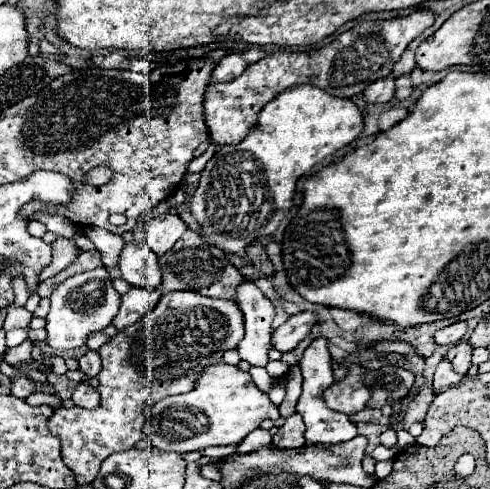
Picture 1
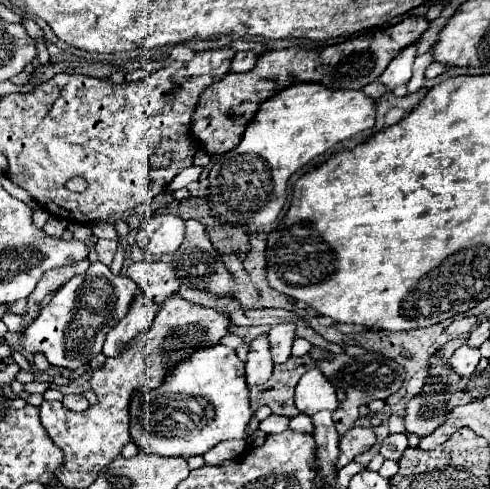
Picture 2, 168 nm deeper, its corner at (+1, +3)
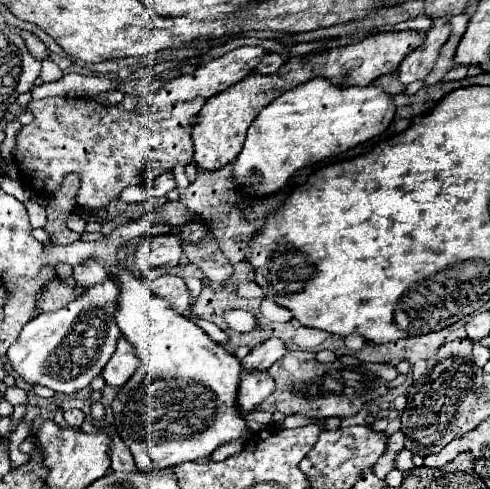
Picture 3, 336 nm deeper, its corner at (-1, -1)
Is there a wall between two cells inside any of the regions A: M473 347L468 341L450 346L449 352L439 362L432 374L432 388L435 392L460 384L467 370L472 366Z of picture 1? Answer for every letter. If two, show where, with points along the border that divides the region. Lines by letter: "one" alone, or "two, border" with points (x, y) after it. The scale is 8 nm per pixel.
A: two, border (444, 359), (453, 369), (462, 378)

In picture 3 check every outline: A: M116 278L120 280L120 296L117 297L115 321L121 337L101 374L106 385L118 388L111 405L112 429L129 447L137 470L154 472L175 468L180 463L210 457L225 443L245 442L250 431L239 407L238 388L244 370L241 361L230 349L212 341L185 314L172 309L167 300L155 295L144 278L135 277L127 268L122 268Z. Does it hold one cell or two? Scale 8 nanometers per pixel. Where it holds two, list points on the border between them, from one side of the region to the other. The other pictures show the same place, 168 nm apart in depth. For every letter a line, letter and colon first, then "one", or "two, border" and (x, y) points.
A: two, border (121, 336), (132, 345), (139, 364), (118, 388)

